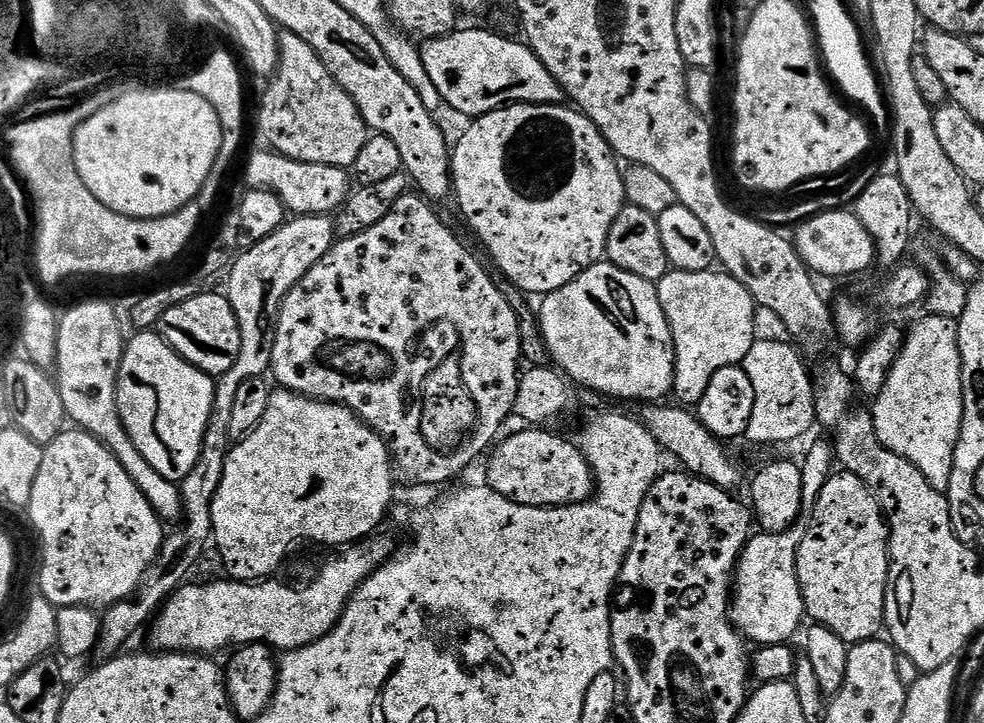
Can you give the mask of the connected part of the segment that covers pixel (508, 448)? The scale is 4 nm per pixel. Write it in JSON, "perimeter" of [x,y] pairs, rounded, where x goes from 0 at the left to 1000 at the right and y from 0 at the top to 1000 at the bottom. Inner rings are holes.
{"perimeter":[[[552,591],[534,592],[537,592],[534,598],[524,598],[516,604],[513,602],[499,621],[495,632],[495,674],[530,700],[567,703],[570,697],[592,697],[604,680],[602,647],[597,633],[579,610],[561,598],[552,598],[549,593]]]}

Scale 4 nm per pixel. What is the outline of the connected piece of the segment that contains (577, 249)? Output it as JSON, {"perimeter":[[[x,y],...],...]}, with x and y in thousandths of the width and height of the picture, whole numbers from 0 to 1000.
{"perimeter":[[[518,144],[513,148],[495,155],[492,160],[483,162],[480,172],[467,188],[467,195],[462,195],[457,210],[459,224],[459,263],[461,278],[467,286],[476,315],[492,336],[494,347],[500,353],[502,364],[508,369],[508,376],[524,398],[533,404],[549,404],[556,407],[575,396],[587,379],[591,379],[600,368],[611,364],[615,358],[618,346],[618,325],[620,313],[624,313],[624,302],[636,285],[634,274],[634,241],[622,203],[616,196],[616,191],[600,169],[600,163],[592,155],[581,147],[573,144]]]}

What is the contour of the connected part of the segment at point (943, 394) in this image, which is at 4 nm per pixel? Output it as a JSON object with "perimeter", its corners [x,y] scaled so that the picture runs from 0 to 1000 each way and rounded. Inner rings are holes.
{"perimeter":[[[939,434],[939,438],[928,451],[922,455],[919,477],[913,490],[913,495],[909,501],[909,506],[902,513],[900,528],[896,534],[896,539],[885,555],[884,568],[886,571],[886,582],[888,584],[888,595],[892,600],[892,606],[896,611],[896,617],[900,617],[900,622],[904,622],[909,628],[913,628],[913,633],[921,633],[921,639],[925,639],[937,656],[937,661],[941,661],[941,667],[945,667],[945,672],[949,672],[949,678],[962,682],[965,674],[965,656],[970,650],[970,622],[974,617],[974,606],[978,595],[978,578],[980,577],[980,546],[978,545],[978,495],[974,484],[974,447],[971,443],[961,440],[960,437],[949,437]]]}

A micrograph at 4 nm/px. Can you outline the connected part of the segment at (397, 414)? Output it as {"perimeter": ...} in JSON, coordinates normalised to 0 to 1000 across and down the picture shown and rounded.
{"perimeter":[[[416,268],[404,274],[400,290],[396,290],[396,296],[388,302],[388,307],[376,313],[376,318],[342,331],[336,346],[314,373],[311,385],[307,385],[307,390],[303,390],[303,396],[299,396],[295,407],[291,407],[287,429],[283,434],[278,495],[274,510],[275,519],[280,519],[280,526],[285,530],[282,533],[286,538],[304,542],[316,553],[348,559],[362,571],[390,607],[394,624],[398,627],[401,651],[408,660],[411,657],[419,669],[455,669],[466,653],[474,651],[488,629],[491,632],[509,602],[508,591],[515,584],[516,574],[521,574],[530,519],[528,443],[524,438],[519,418],[512,411],[511,401],[496,383],[495,373],[484,361],[483,351],[447,306],[446,296],[439,288],[442,286],[430,271]]]}

